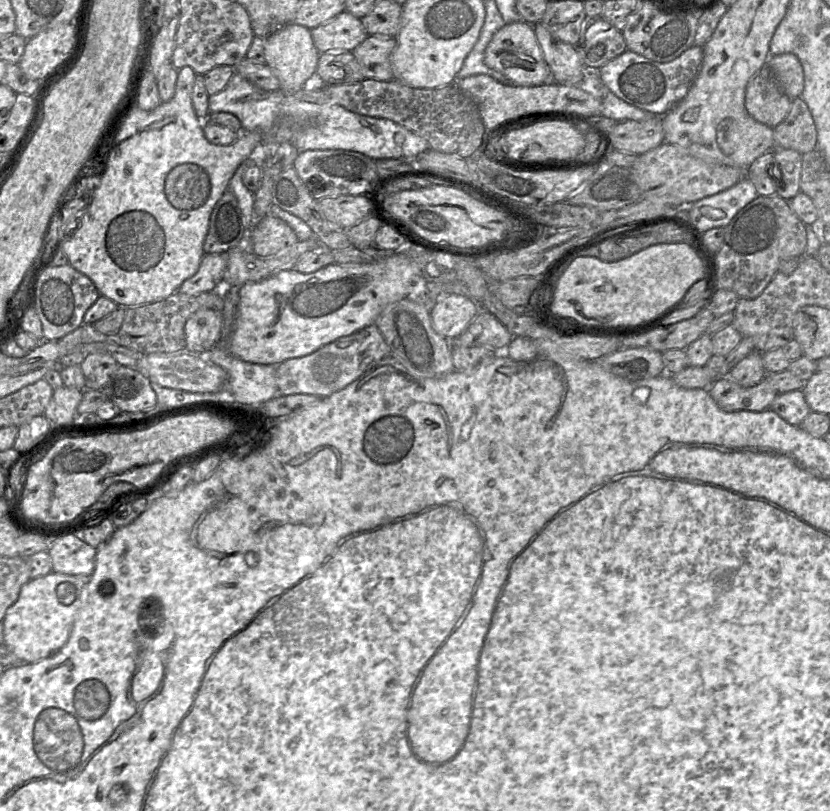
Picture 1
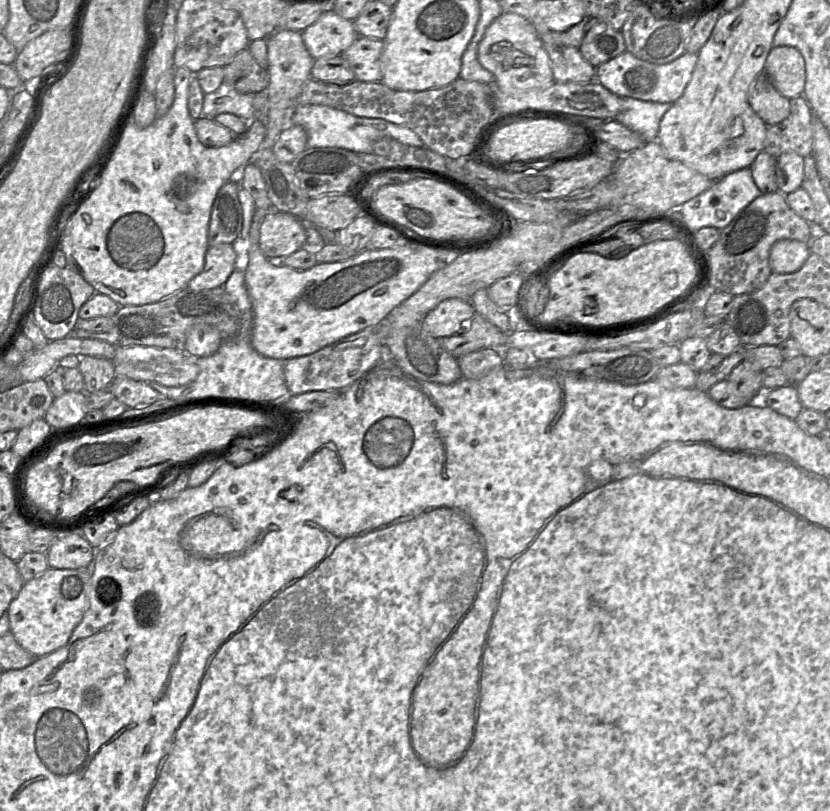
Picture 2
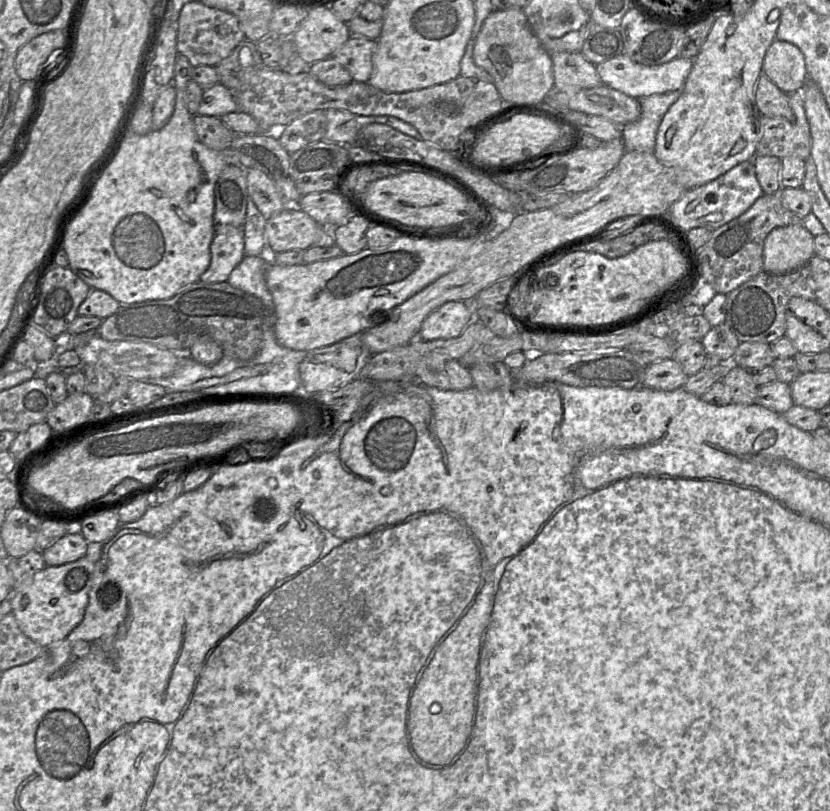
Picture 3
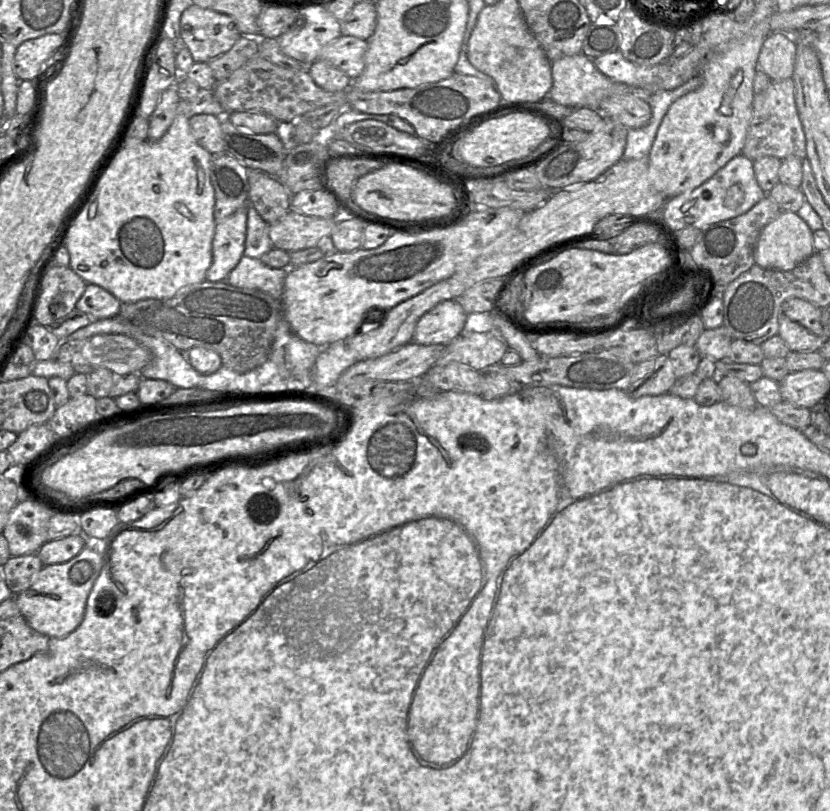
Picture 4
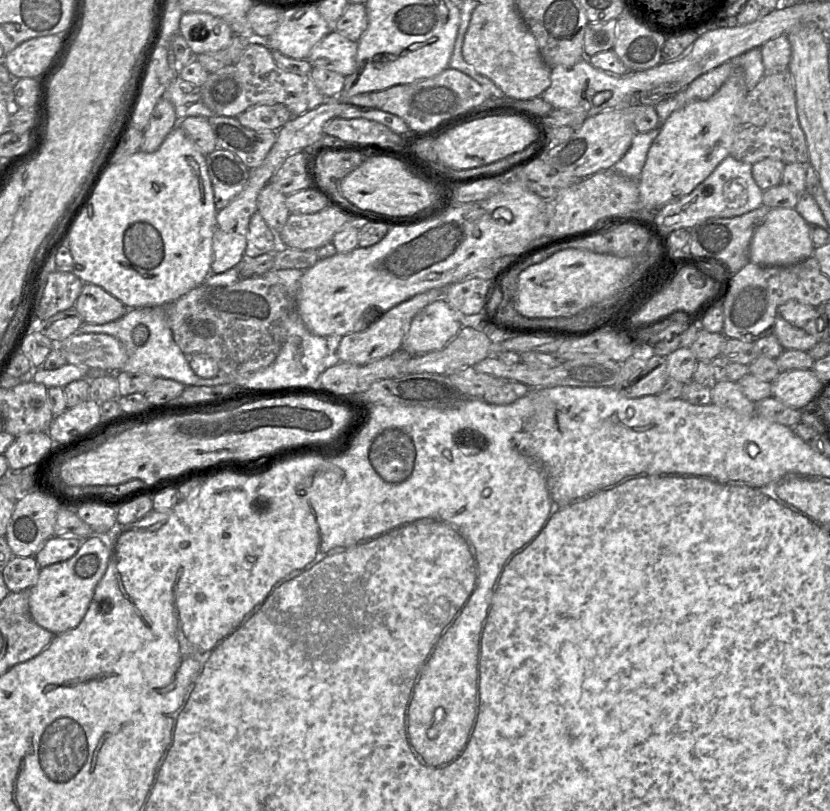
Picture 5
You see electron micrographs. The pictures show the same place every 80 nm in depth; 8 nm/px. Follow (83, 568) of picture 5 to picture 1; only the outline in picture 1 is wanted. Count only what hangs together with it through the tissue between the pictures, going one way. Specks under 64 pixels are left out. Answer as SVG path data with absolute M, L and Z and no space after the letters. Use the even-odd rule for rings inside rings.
M50 572L31 578L22 586L17 600L7 609L3 619L4 644L21 663L42 660L66 644L83 603L89 577Z

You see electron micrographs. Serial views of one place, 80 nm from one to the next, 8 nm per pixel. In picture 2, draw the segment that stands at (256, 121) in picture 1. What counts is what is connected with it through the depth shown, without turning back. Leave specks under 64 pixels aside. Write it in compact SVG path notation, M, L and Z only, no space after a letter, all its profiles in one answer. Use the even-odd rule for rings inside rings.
M223 82L216 91L204 95L201 118L214 119L221 113L230 113L250 122L255 119L252 94L238 92ZM297 105L291 118L291 125L301 126L305 130L307 133L307 148L336 147L354 153L372 153L373 144L384 137L391 137L409 146L424 146L418 135L409 128L396 125L384 119L358 117L324 105Z

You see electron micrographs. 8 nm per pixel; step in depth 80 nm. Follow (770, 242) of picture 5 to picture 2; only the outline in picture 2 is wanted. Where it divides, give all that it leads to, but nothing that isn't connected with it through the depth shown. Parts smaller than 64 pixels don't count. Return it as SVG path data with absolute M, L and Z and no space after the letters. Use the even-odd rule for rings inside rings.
M794 239L775 242L769 255L769 263L774 273L794 273L806 262L811 253L810 243Z

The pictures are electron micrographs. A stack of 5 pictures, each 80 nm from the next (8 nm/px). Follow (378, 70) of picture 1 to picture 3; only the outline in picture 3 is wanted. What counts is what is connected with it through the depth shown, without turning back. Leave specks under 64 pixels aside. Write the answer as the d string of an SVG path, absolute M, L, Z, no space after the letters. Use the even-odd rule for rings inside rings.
M351 36L332 57L349 71L352 81L367 83L373 71L376 48L377 40Z

